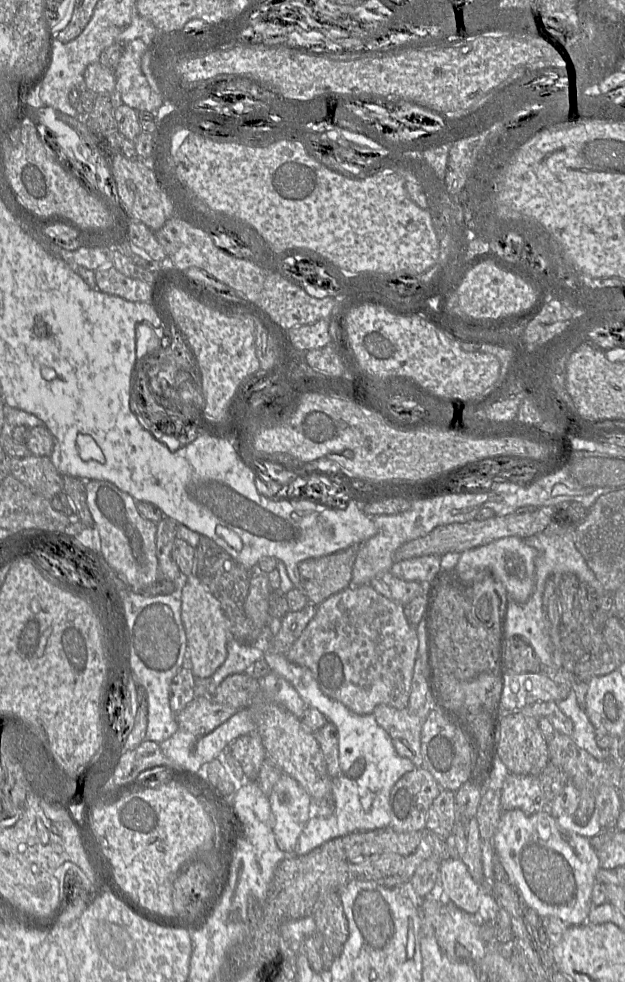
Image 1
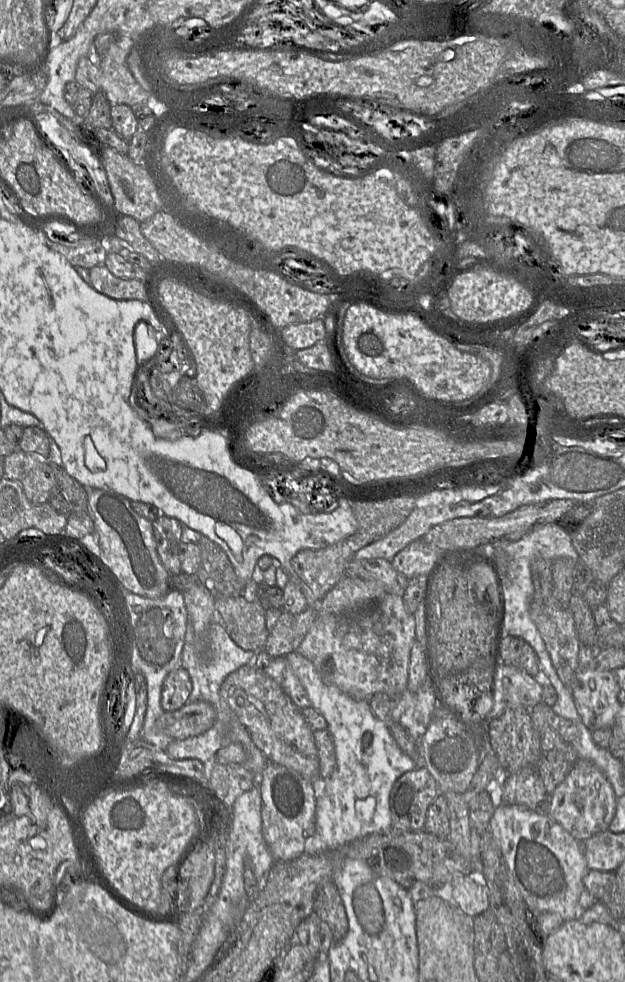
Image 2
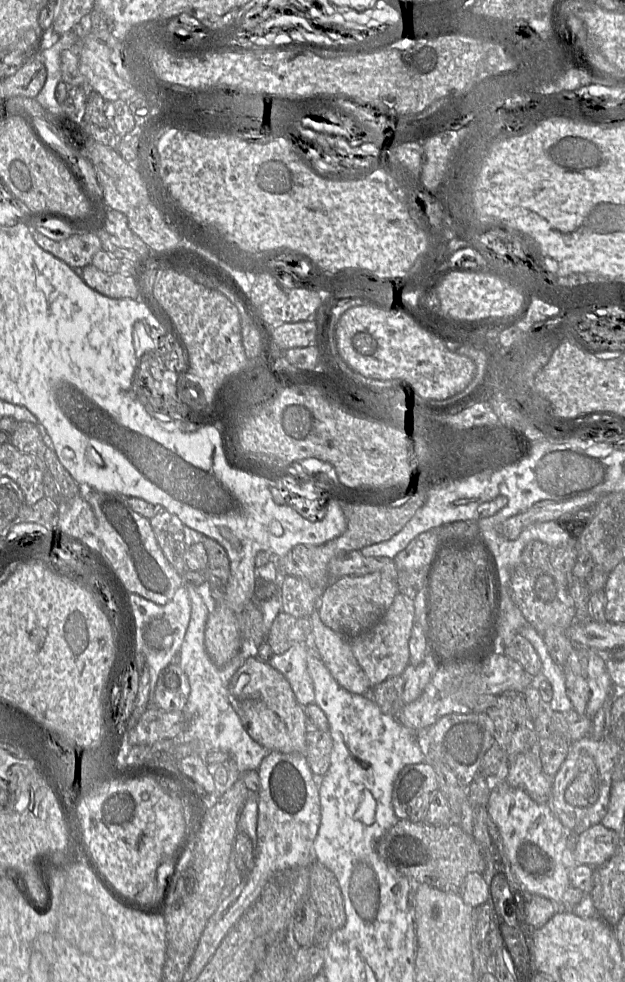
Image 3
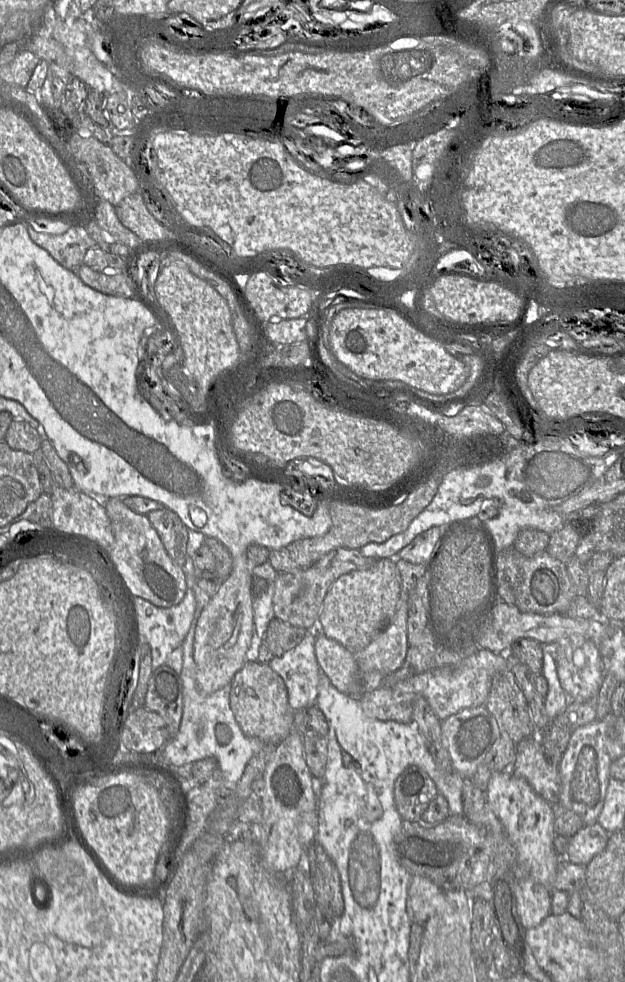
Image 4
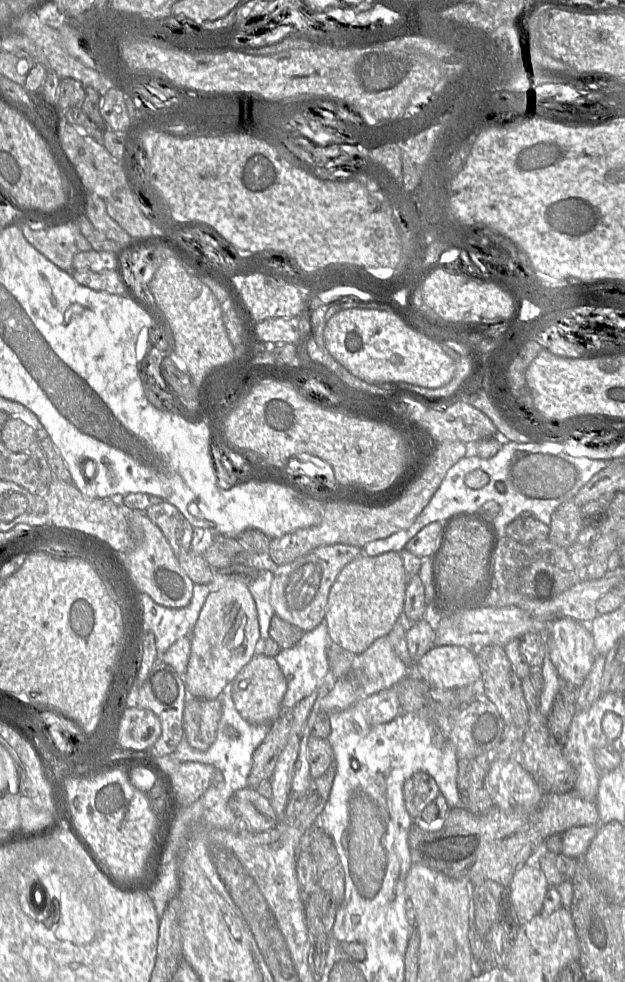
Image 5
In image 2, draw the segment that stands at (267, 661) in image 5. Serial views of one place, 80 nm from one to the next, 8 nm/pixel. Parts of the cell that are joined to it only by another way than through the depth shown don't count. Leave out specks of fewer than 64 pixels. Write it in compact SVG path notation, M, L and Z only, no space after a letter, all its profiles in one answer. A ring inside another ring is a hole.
M252 664L240 667L223 681L220 695L270 763L294 770L308 780L321 778L314 731L306 723L302 710L265 671Z

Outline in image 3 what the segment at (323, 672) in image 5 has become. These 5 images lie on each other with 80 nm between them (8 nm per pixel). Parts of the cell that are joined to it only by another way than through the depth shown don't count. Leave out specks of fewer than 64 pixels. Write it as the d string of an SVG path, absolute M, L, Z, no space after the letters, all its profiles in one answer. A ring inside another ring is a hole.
M299 643L281 655L273 655L270 666L279 671L291 686L297 702L306 707L314 703L314 686L307 668L307 643Z

